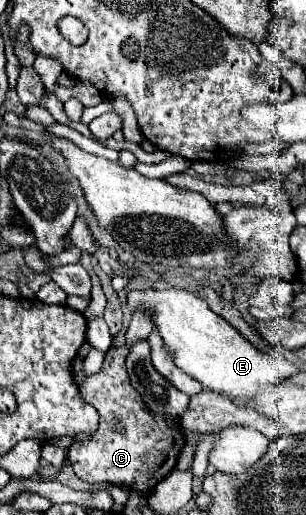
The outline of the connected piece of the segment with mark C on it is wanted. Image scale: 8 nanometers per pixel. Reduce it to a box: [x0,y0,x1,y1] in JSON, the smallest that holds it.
[67,347,183,493]

